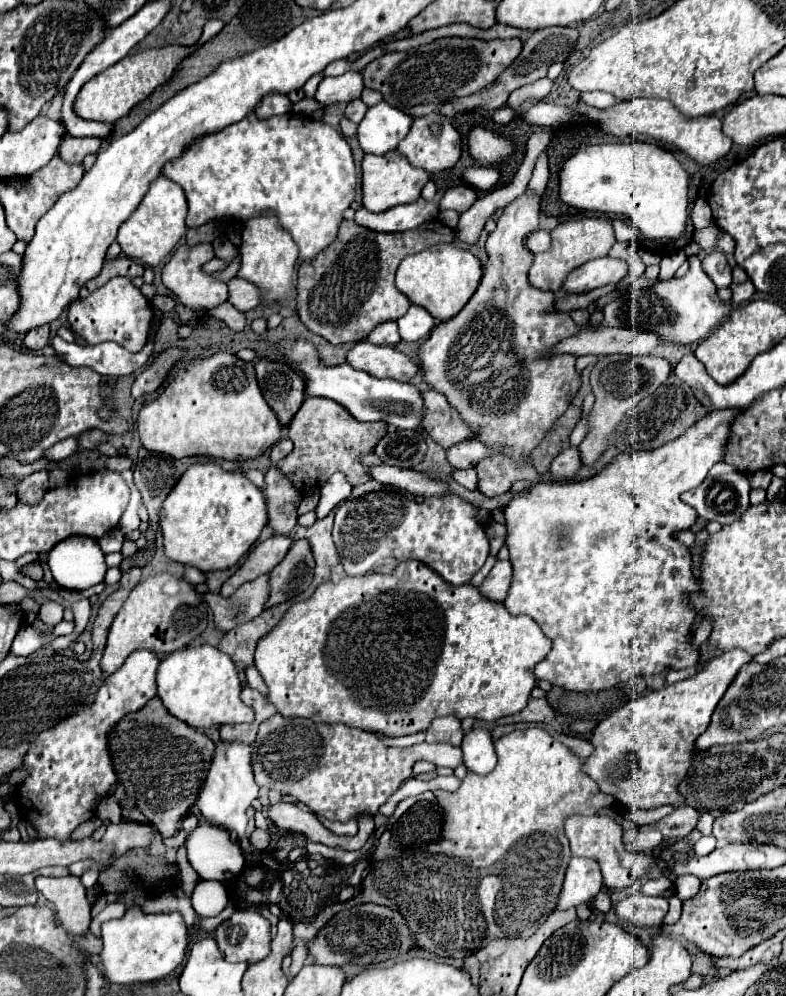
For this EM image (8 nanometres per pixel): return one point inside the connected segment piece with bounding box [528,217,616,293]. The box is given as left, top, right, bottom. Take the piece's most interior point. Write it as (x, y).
(575, 242)

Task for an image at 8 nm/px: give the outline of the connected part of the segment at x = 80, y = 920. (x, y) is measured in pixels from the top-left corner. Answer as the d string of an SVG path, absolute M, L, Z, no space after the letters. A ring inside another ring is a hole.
M74 875L36 877L36 889L54 903L56 919L72 937L82 937L90 925L90 905L87 891Z

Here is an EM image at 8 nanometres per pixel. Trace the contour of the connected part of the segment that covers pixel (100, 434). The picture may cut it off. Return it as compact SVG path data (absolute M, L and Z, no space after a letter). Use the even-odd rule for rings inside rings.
M92 429L92 431L86 431L78 437L80 441L80 449L96 449L100 443L106 443L108 441L108 435L100 429Z

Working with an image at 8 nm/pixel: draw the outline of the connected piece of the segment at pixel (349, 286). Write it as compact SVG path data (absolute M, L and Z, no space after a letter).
M438 219L428 221L420 225L418 229L402 231L402 233L374 233L356 221L342 221L340 231L336 241L326 247L314 261L300 265L298 267L298 315L302 323L316 335L322 335L334 345L340 343L352 343L352 341L362 341L368 337L368 333L384 321L396 321L400 319L408 307L410 301L406 295L402 295L396 285L394 285L394 273L396 265L418 251L424 251L426 247L434 247L440 243L440 233L442 233L442 243L452 243L454 231L440 223Z

